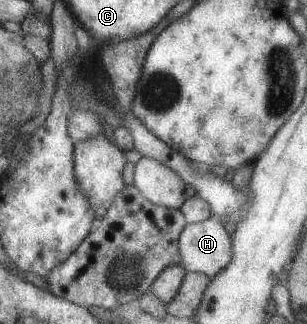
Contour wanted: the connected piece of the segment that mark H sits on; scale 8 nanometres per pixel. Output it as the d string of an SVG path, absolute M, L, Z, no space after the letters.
M214 217L185 224L177 242L181 266L186 271L212 278L232 258L230 238L222 223Z

